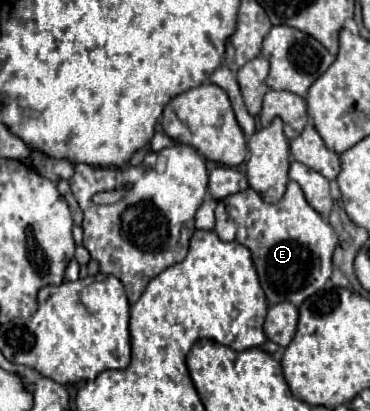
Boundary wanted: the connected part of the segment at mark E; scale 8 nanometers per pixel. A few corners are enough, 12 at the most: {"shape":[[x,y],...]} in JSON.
{"shape":[[297,182],[277,204],[217,202],[267,302],[301,306],[331,278],[337,234]]}

